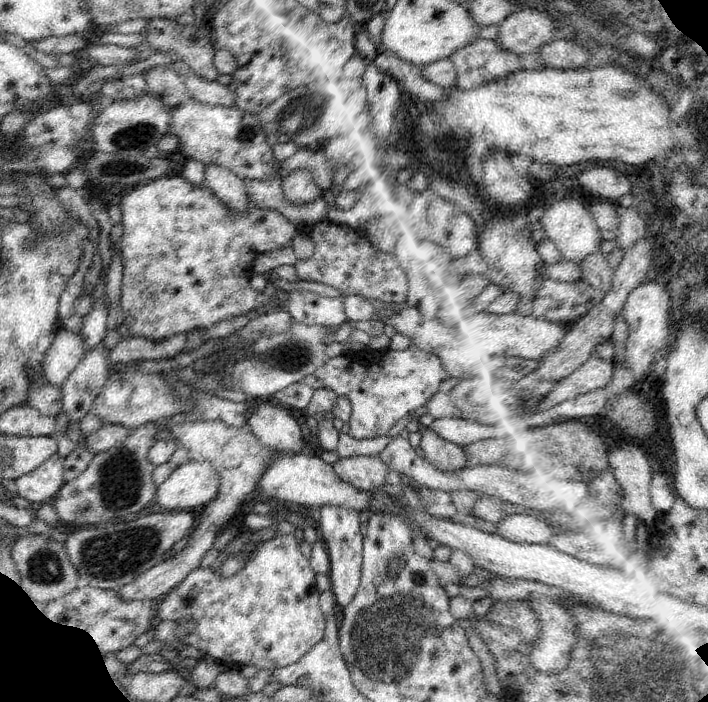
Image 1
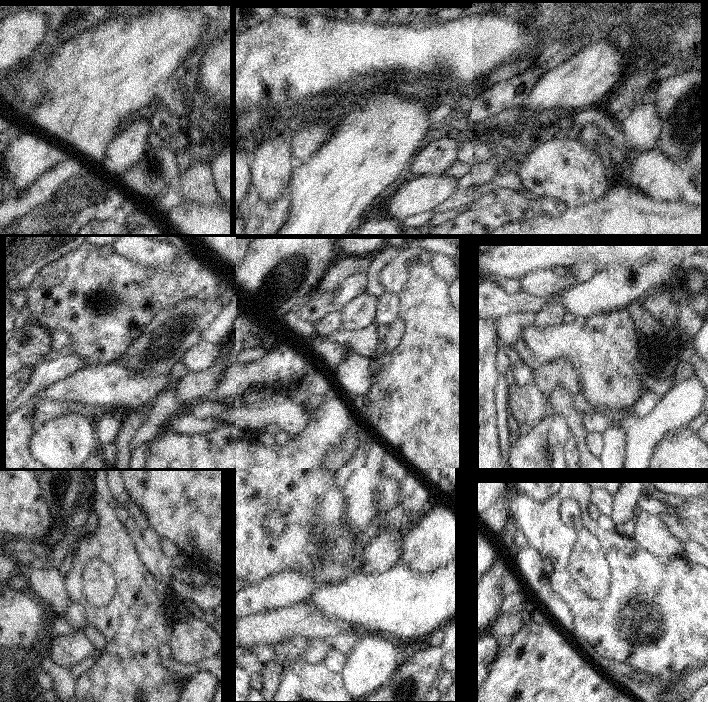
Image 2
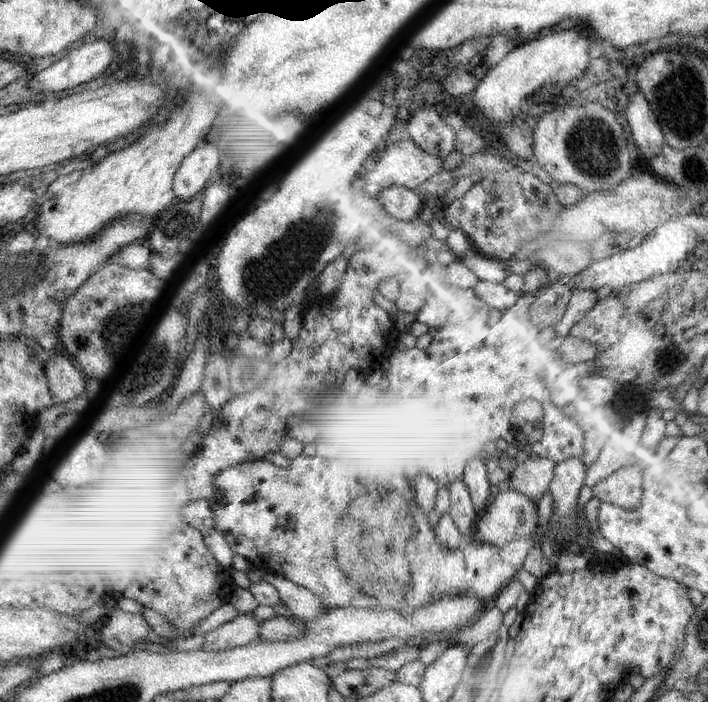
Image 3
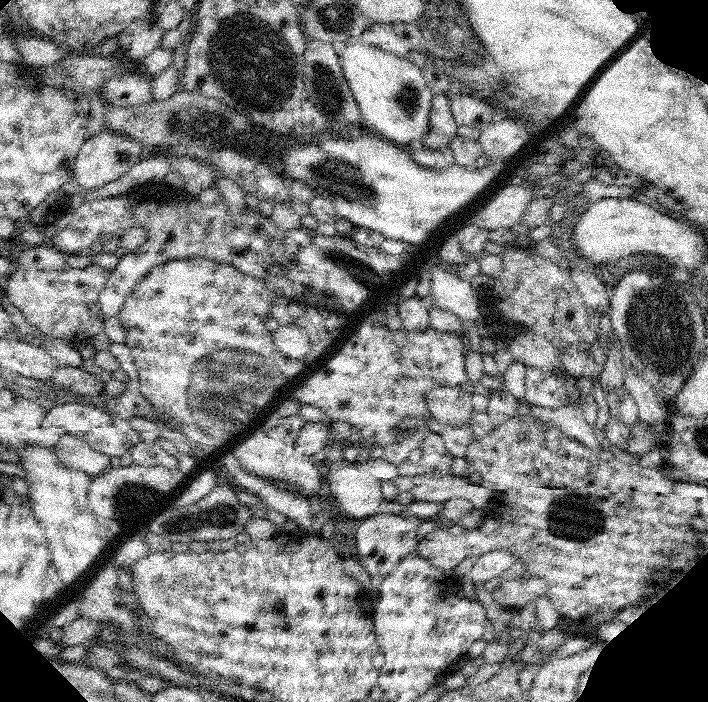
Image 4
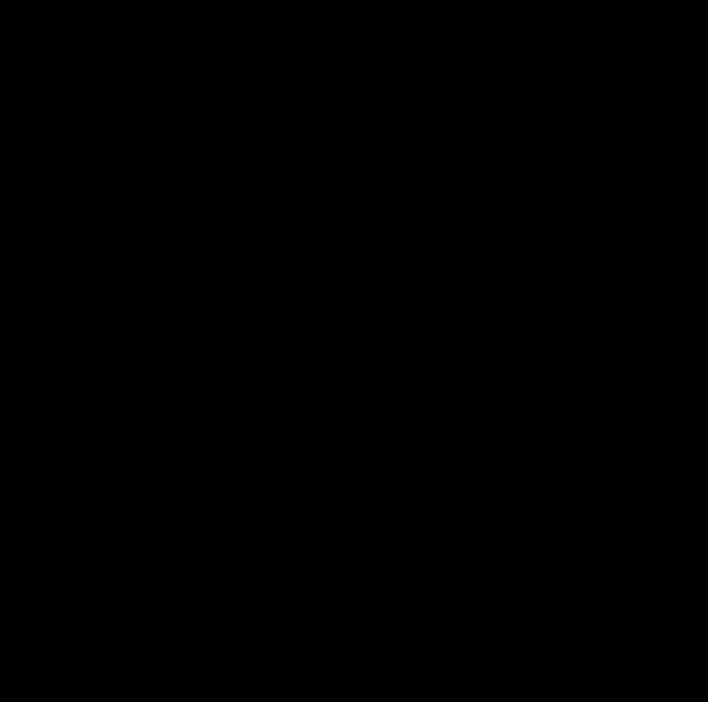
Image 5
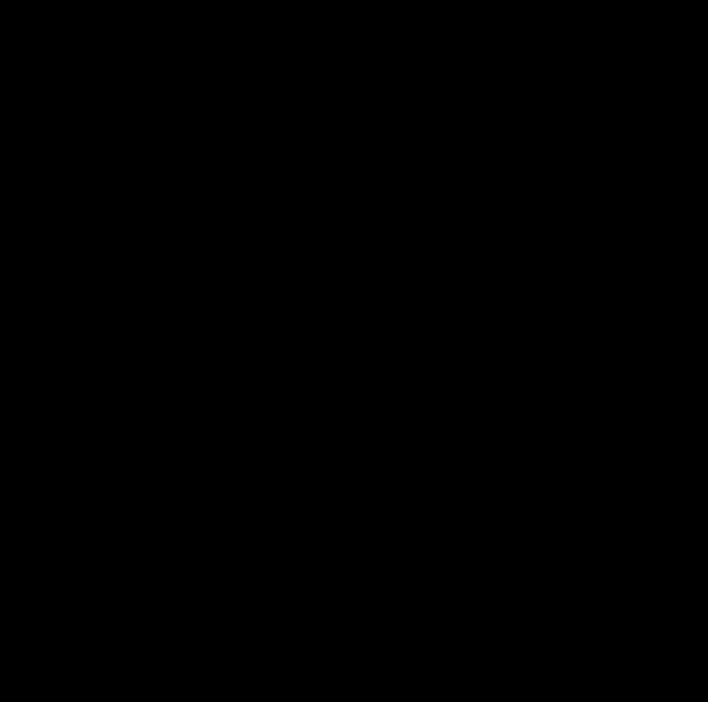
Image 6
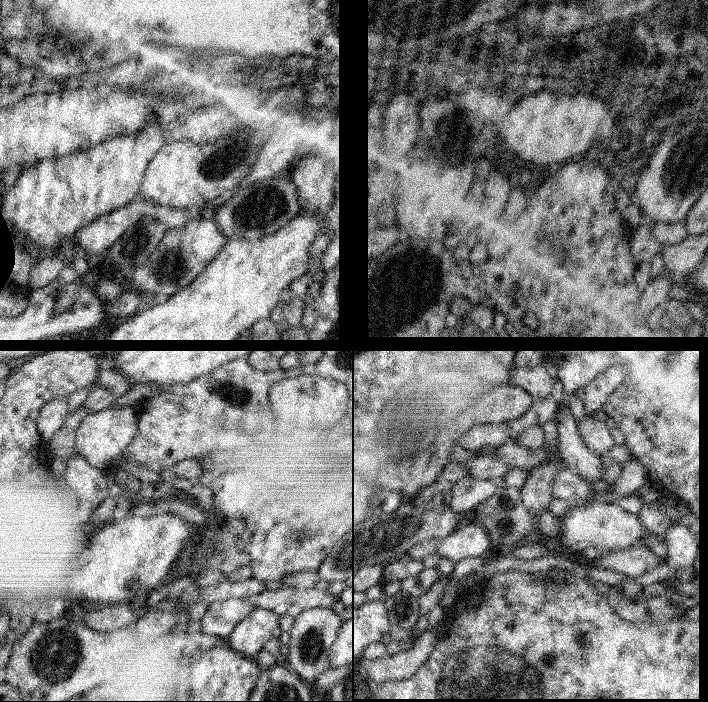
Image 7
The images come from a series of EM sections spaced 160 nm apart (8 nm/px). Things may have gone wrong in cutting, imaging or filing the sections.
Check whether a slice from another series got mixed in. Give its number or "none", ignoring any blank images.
none

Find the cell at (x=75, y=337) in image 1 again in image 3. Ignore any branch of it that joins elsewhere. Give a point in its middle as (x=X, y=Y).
(x=247, y=630)

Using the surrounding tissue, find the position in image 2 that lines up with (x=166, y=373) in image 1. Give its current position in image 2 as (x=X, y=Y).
(x=272, y=570)

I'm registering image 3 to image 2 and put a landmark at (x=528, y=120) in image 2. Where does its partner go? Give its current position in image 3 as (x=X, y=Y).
(x=522, y=82)

